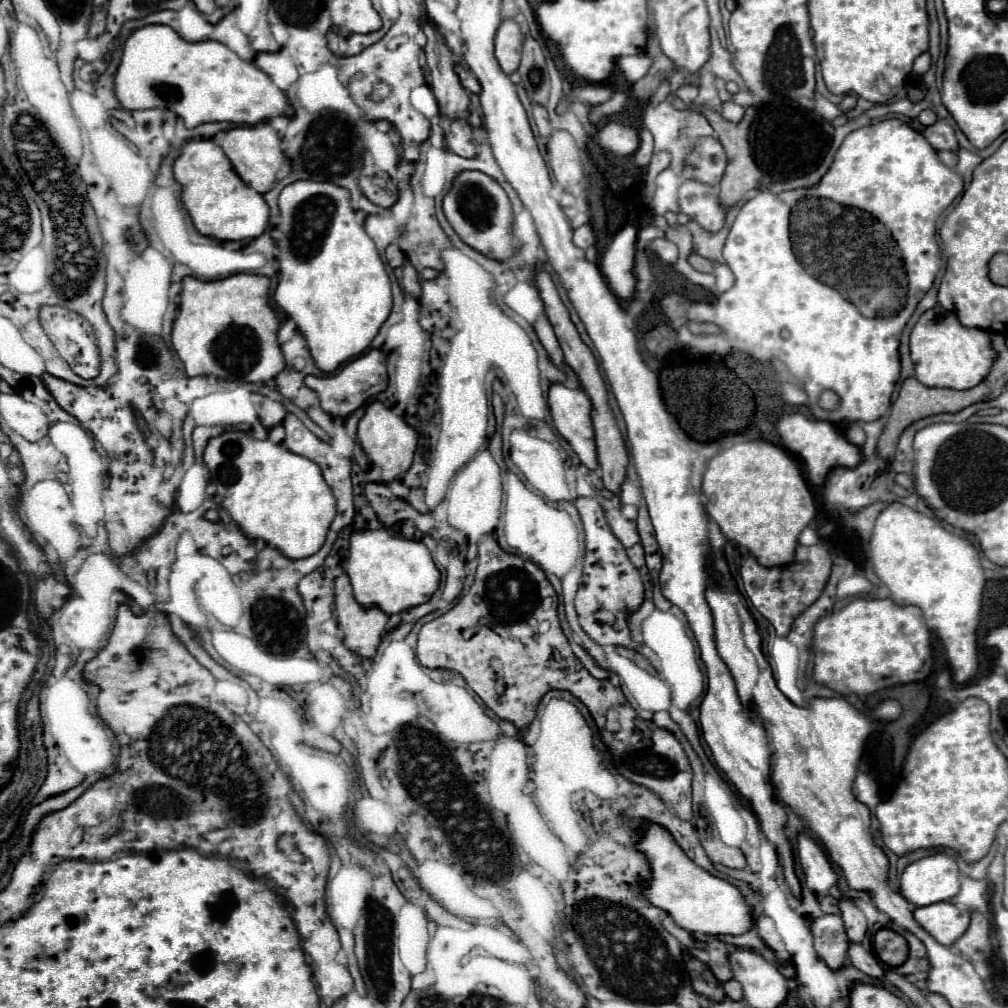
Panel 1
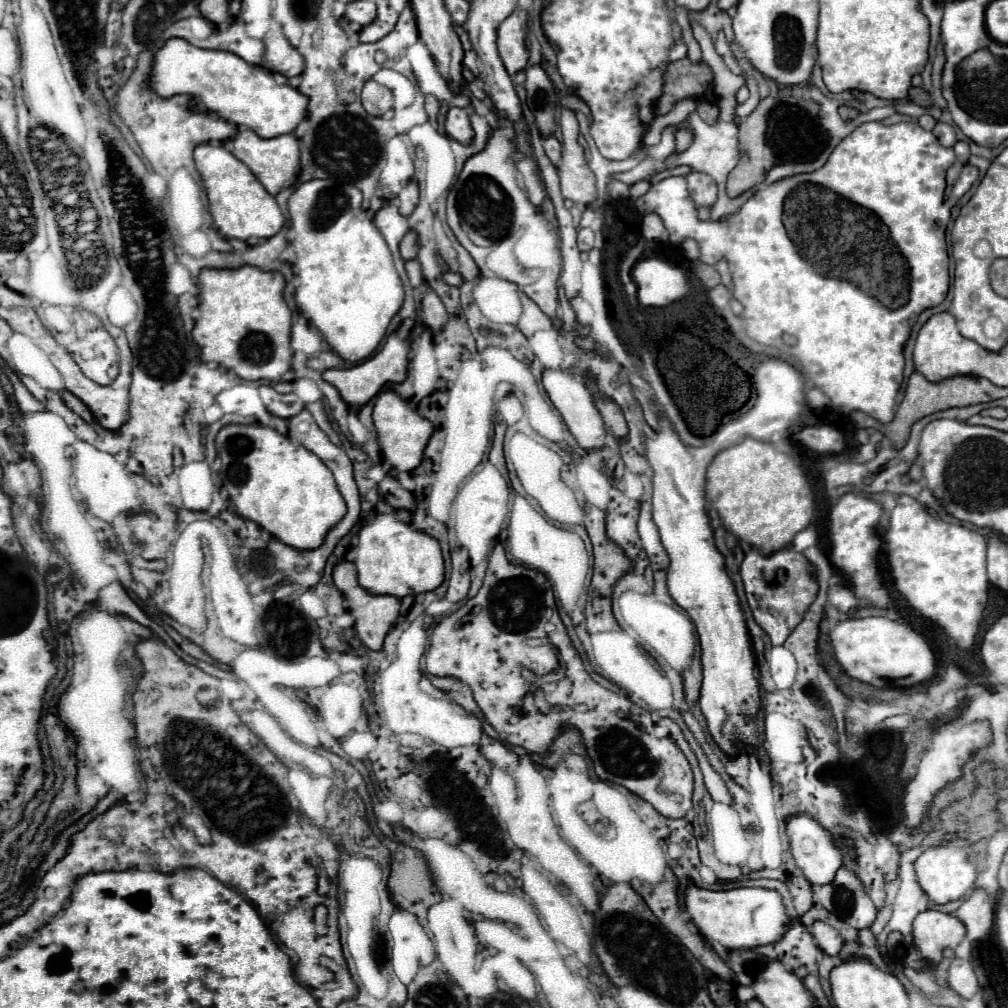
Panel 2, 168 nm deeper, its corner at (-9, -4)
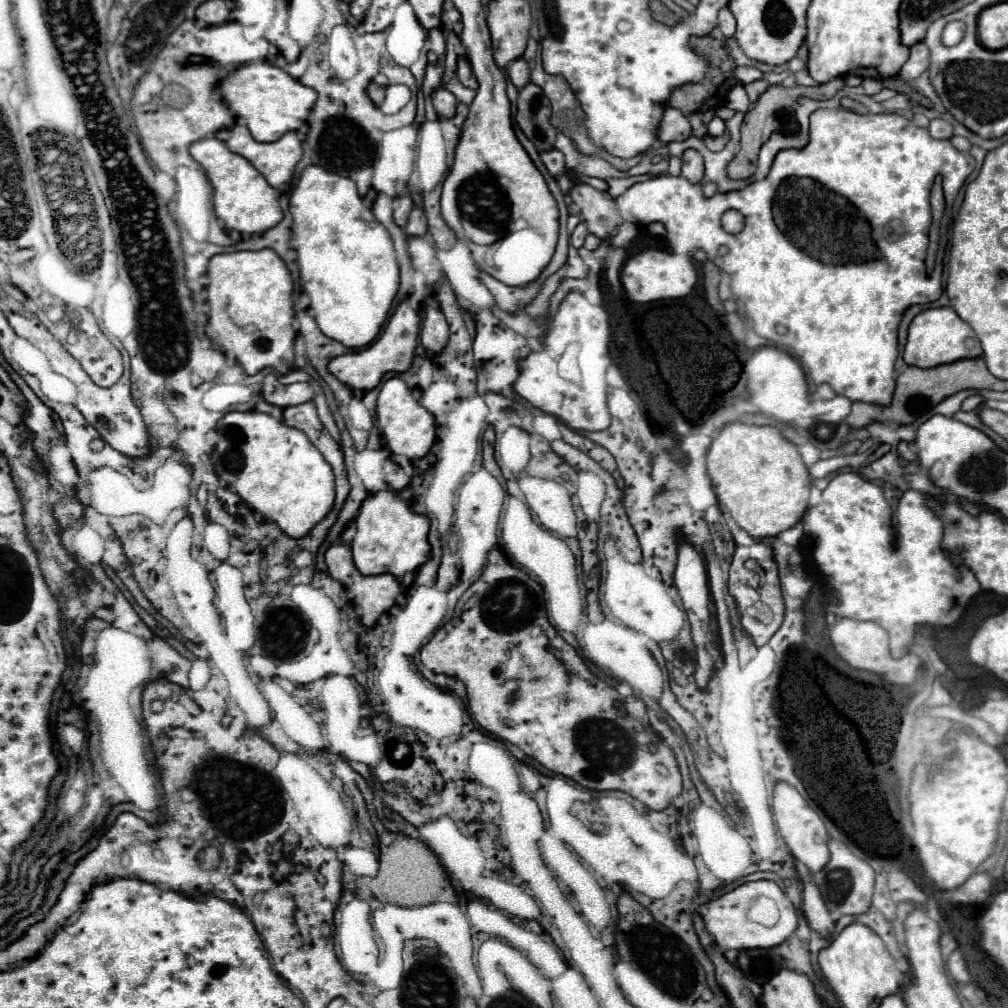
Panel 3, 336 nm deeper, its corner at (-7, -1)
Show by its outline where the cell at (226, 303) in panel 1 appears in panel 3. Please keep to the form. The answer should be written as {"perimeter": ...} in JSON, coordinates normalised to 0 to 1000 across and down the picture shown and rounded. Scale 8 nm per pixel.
{"perimeter":[[[234,249],[212,253],[206,261],[206,322],[212,328],[212,338],[224,352],[230,352],[246,372],[254,372],[256,368],[268,364],[278,372],[290,366],[292,358],[292,336],[294,330],[290,324],[292,309],[290,309],[290,275],[282,263],[282,259],[270,249]]]}

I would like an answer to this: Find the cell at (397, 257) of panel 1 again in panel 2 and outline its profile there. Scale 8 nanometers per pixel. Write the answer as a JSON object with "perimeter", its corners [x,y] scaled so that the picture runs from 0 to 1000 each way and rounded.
{"perimeter":[[[405,228],[403,234],[397,240],[397,250],[401,258],[409,258],[415,252],[415,232],[411,228]]]}

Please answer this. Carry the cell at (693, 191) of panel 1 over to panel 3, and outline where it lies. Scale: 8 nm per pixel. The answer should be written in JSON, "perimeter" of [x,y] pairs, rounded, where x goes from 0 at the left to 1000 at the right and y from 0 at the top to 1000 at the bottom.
{"perimeter":[[[683,148],[677,154],[677,176],[685,182],[696,182],[698,180],[698,158],[694,152]]]}

